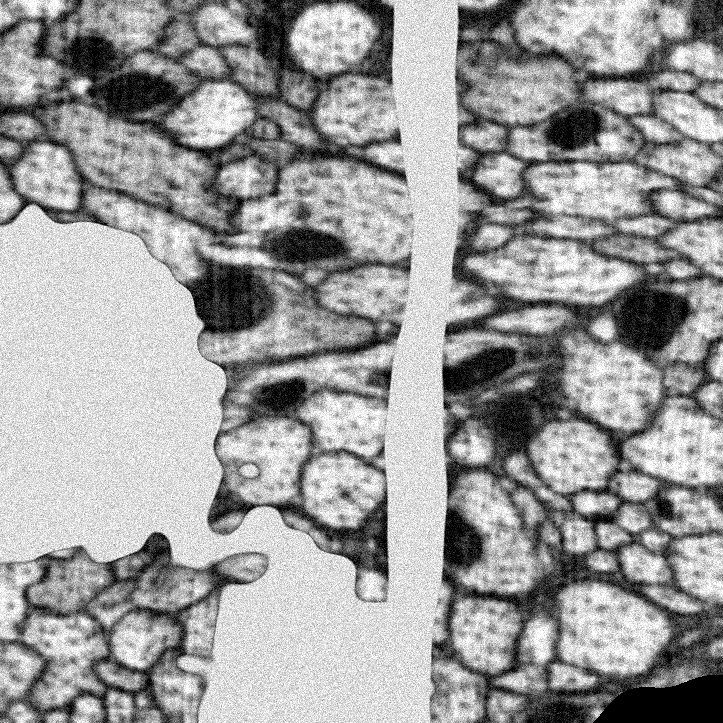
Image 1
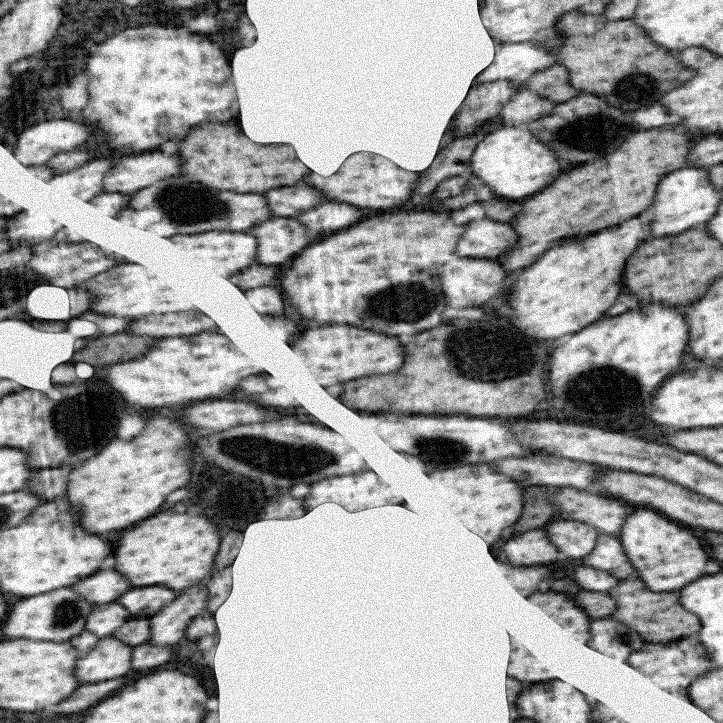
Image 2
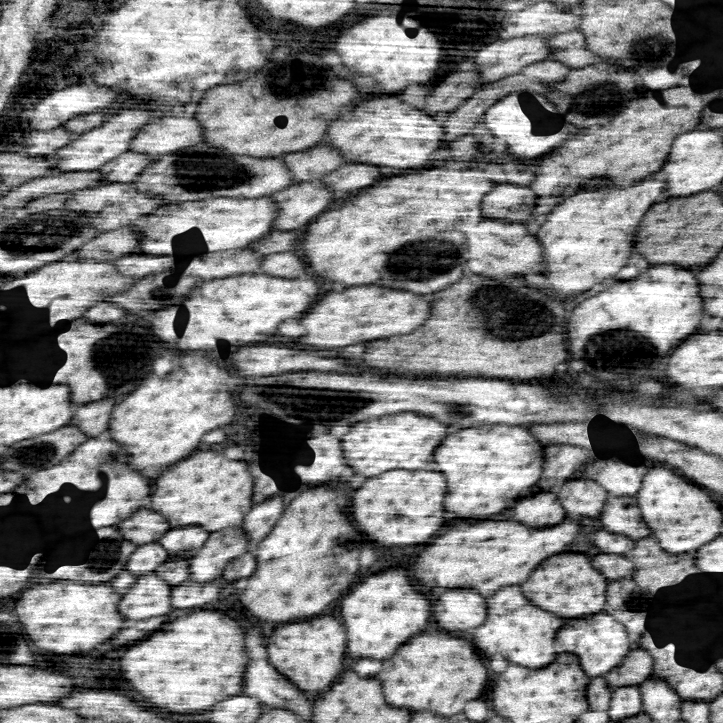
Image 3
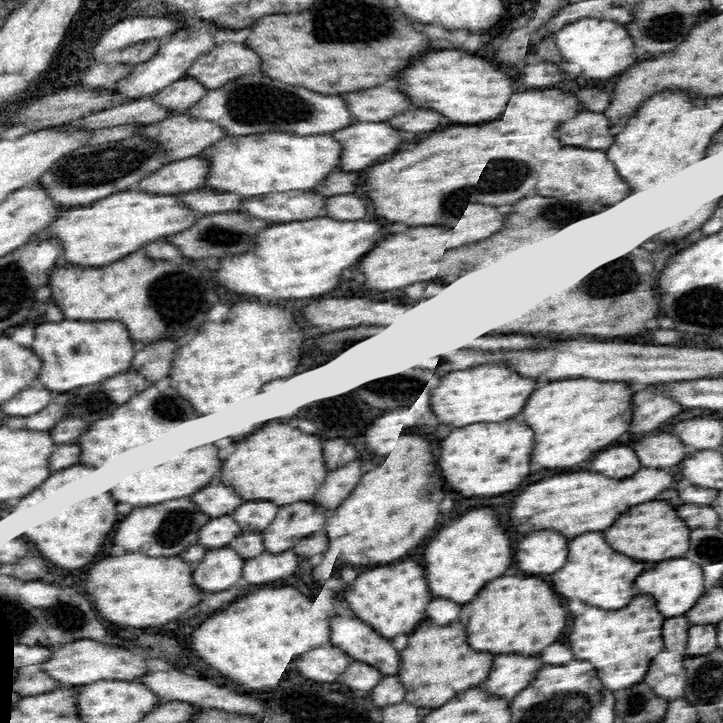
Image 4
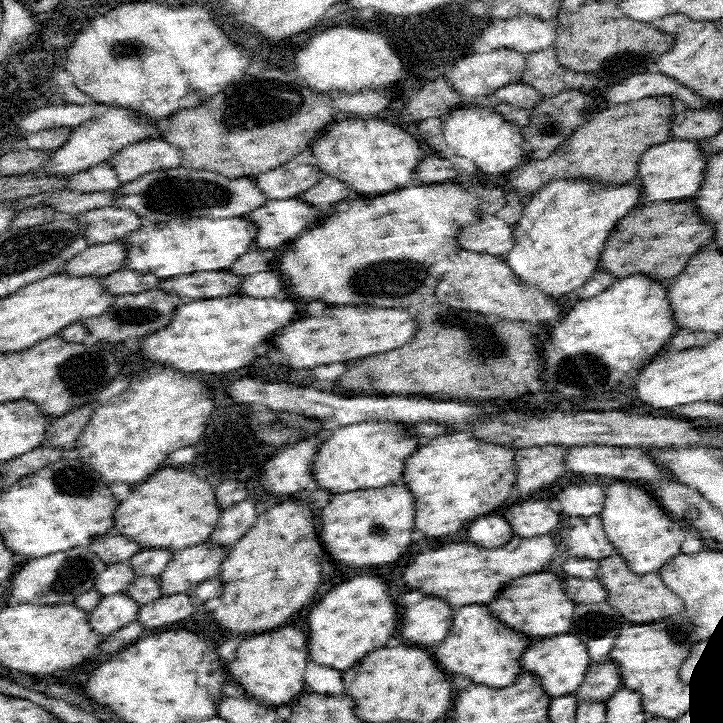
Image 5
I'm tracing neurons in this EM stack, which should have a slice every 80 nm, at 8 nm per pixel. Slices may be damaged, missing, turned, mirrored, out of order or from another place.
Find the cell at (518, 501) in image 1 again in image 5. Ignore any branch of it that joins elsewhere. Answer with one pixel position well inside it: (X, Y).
(234, 523)

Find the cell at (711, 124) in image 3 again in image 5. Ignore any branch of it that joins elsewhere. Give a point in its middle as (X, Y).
(690, 124)

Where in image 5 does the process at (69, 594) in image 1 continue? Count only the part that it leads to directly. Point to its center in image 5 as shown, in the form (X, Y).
(642, 599)

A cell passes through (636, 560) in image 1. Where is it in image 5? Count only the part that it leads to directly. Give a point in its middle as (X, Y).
(118, 611)

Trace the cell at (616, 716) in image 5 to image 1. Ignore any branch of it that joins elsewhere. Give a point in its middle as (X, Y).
(86, 712)

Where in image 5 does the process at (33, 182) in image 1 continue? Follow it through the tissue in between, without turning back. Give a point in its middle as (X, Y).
(671, 171)

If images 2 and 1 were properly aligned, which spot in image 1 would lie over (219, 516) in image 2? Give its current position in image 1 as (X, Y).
(523, 426)

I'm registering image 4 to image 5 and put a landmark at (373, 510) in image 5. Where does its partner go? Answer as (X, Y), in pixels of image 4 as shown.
(499, 440)

